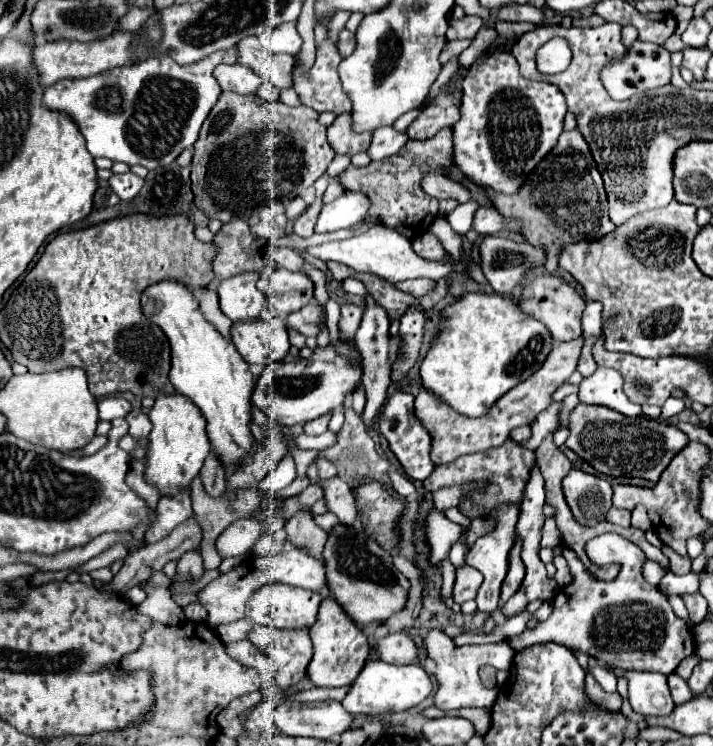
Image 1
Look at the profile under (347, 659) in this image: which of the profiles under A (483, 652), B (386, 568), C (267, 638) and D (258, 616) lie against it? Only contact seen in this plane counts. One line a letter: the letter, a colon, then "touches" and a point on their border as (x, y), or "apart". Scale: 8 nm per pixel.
A: apart
B: touches (339, 605)
C: touches (312, 651)
D: touches (316, 613)

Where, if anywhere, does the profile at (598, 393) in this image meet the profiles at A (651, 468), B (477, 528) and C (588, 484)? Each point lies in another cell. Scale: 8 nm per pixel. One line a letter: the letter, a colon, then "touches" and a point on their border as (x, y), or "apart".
A: touches (604, 406)
B: apart
C: apart

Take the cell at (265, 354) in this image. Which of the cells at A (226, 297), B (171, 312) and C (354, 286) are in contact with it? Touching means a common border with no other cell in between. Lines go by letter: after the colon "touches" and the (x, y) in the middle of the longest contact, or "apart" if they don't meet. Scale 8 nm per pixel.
A: touches (246, 319)
B: touches (238, 351)
C: apart

